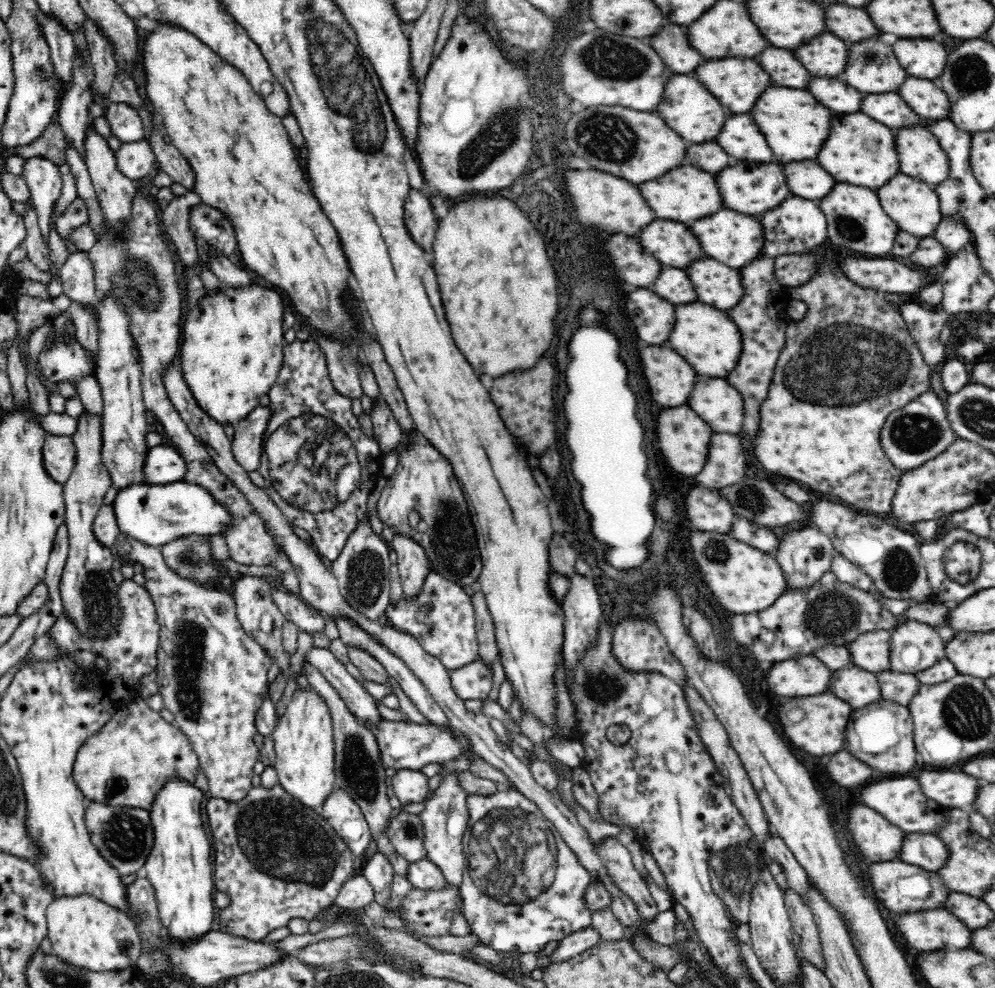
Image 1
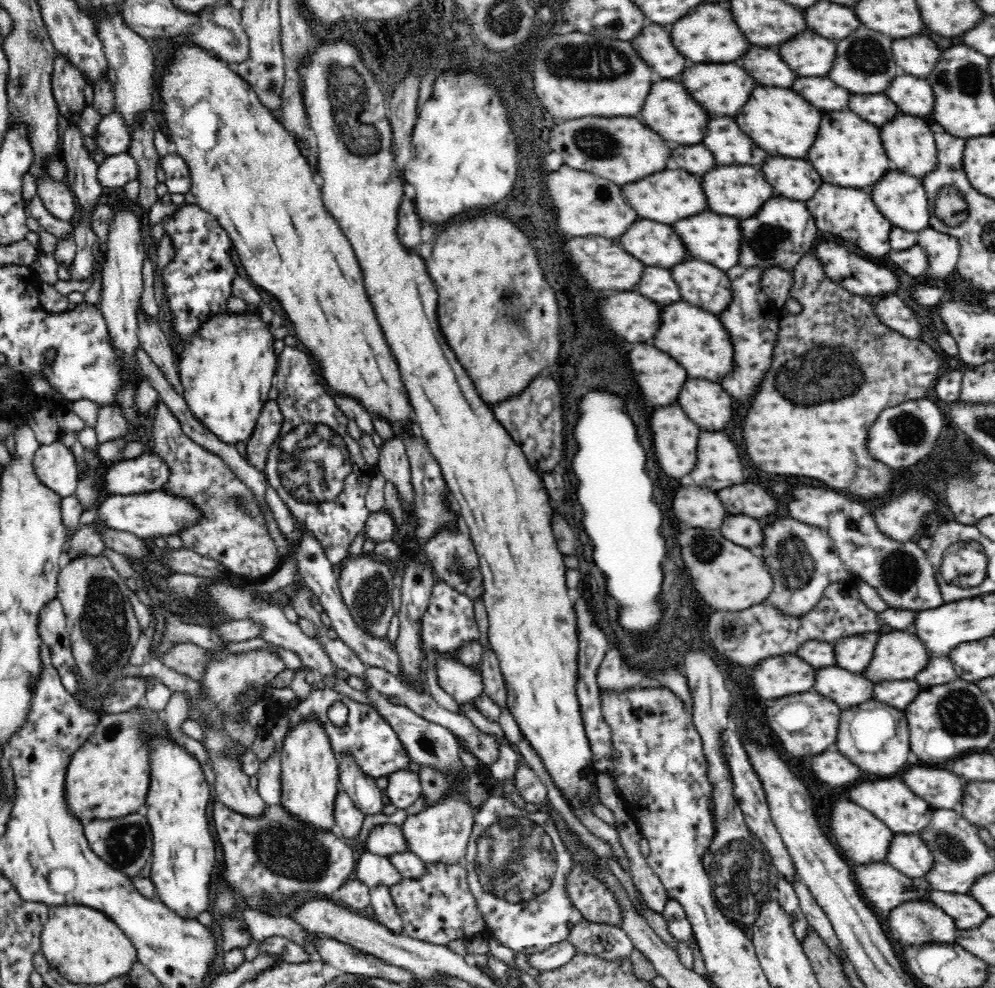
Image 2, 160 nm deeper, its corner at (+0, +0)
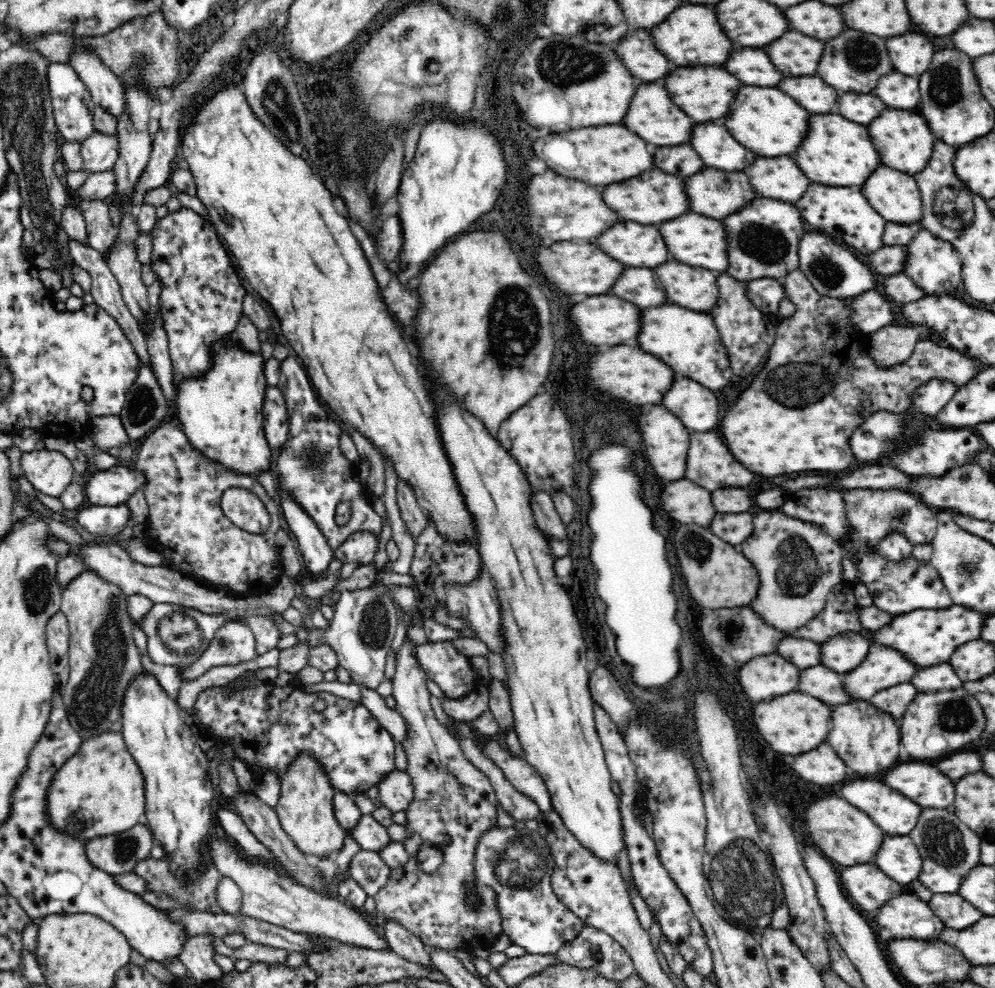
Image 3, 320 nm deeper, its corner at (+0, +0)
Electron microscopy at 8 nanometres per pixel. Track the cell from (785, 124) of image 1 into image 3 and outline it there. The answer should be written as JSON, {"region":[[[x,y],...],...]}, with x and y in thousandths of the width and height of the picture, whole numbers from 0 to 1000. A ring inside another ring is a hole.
{"region":[[[746,87],[740,95],[740,101],[736,103],[732,117],[728,117],[728,128],[760,158],[788,158],[800,154],[800,148],[804,148],[808,142],[812,132],[812,113],[782,89]]]}

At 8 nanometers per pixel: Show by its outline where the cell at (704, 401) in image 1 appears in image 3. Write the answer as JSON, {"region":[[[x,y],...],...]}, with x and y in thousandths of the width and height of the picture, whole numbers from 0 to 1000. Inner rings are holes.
{"region":[[[681,385],[665,403],[665,411],[681,421],[695,437],[712,437],[722,431],[722,403],[695,385]]]}

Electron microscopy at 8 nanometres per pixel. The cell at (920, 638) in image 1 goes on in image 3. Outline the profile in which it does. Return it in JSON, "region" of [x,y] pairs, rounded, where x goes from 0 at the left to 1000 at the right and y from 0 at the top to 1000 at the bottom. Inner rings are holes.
{"region":[[[875,653],[870,666],[846,687],[846,697],[848,697],[848,701],[852,701],[852,705],[856,711],[874,711],[875,704],[889,696],[915,691],[921,679],[920,674],[915,669],[911,669],[909,661],[894,656],[887,656],[886,654]]]}

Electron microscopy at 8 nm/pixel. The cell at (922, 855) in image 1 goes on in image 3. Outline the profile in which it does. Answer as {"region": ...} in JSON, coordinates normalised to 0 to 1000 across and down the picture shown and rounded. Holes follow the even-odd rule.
{"region":[[[889,845],[876,874],[896,892],[912,896],[925,885],[927,869],[913,845]]]}

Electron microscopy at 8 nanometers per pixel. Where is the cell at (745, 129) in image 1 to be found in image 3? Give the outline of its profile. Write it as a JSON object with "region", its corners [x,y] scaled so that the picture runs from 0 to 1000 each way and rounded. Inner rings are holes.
{"region":[[[699,126],[695,130],[693,148],[704,156],[710,168],[730,172],[730,174],[746,174],[760,162],[756,154],[744,148],[730,132],[730,128],[722,126]]]}

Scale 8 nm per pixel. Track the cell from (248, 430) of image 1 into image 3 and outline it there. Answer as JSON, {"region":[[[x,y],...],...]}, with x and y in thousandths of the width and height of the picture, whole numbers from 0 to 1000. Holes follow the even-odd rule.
{"region":[[[278,391],[267,393],[264,418],[266,419],[266,442],[275,456],[279,456],[287,447],[290,439],[288,408],[284,397]]]}

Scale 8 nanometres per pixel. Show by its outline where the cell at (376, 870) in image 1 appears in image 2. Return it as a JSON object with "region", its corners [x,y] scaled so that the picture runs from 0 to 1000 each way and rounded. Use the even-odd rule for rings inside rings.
{"region":[[[381,897],[371,900],[373,915],[376,919],[376,930],[396,945],[407,945],[405,931],[396,912],[392,908],[391,898]]]}

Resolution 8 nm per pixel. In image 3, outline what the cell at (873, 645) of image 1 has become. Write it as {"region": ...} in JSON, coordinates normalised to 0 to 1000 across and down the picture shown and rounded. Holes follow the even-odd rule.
{"region":[[[858,640],[838,644],[824,652],[826,672],[840,680],[854,680],[870,666],[875,653],[874,648]]]}

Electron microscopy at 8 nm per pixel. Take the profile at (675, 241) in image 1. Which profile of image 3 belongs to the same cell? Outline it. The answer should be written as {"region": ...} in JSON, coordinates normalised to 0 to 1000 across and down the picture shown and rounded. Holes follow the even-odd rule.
{"region":[[[621,225],[597,247],[629,269],[657,271],[671,263],[671,251],[659,229]]]}

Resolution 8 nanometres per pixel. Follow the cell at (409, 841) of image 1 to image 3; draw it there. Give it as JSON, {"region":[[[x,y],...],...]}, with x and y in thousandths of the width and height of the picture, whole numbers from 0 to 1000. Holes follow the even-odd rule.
{"region":[[[373,824],[364,825],[356,838],[349,840],[364,860],[382,861],[393,852],[390,846],[390,839],[380,833]]]}

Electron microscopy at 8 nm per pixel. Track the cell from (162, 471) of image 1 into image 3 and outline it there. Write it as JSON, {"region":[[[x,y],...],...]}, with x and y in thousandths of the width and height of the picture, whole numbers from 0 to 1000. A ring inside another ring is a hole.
{"region":[[[117,471],[88,482],[84,500],[90,511],[123,511],[145,492],[145,486],[145,479],[130,471]]]}

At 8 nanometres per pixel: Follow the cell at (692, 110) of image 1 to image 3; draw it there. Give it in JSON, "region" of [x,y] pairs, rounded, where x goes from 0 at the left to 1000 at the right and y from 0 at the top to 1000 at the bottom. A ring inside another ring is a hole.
{"region":[[[647,85],[639,91],[639,97],[635,99],[631,115],[627,119],[629,130],[633,130],[651,146],[659,146],[659,148],[679,148],[679,146],[691,144],[695,126],[697,123],[691,121],[691,117],[675,105],[675,101],[671,99],[671,93],[665,87],[657,87],[657,85]]]}

